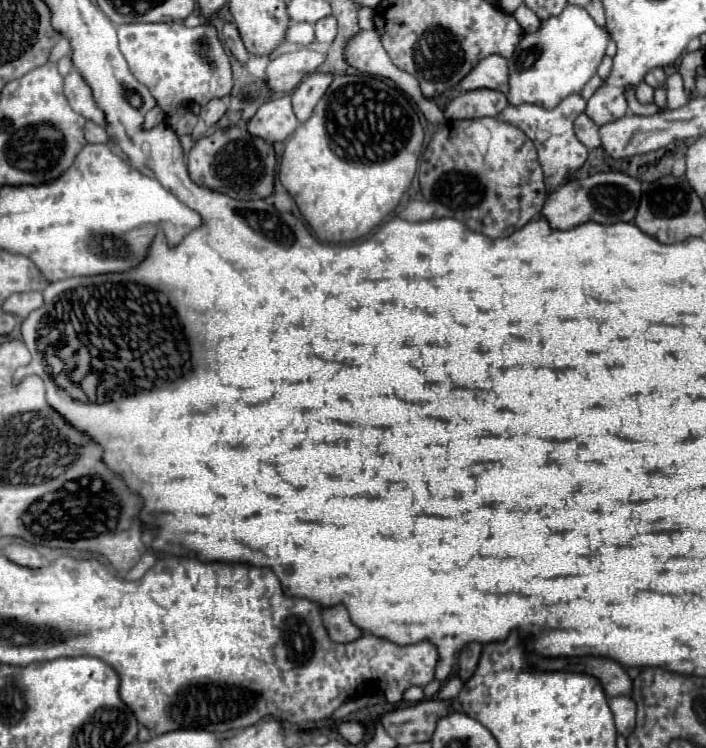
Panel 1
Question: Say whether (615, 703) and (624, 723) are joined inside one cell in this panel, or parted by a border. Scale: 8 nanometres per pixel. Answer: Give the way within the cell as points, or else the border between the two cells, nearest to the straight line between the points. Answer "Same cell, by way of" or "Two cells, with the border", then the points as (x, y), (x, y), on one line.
Same cell, by way of (620, 713)

